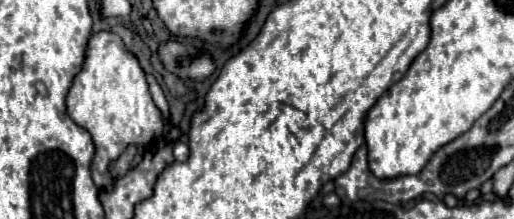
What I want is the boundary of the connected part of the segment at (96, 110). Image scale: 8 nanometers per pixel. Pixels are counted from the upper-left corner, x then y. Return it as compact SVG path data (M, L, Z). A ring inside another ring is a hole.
M105 30L93 34L89 40L83 70L75 76L73 86L67 94L67 112L73 122L77 122L93 136L93 182L99 190L107 188L107 192L115 182L109 174L109 164L117 160L117 156L129 144L135 144L137 148L147 146L151 140L159 138L165 128L163 114L149 94L145 72L139 66L139 60L125 48L123 40L117 34Z

